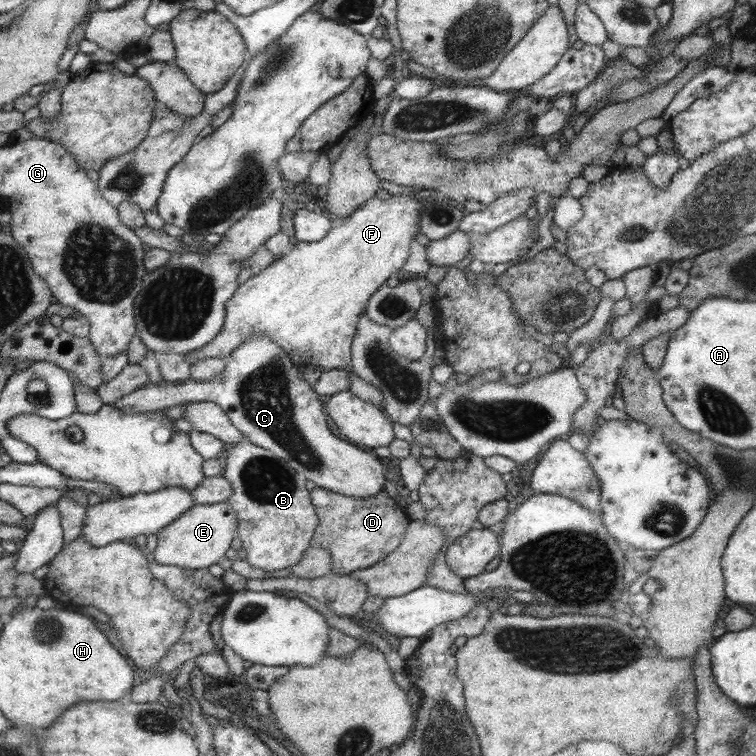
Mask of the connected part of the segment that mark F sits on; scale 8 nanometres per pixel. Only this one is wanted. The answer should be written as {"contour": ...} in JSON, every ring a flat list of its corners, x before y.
{"contour":[[414,194,407,196,391,196,388,200,372,198,366,201,364,205,358,207,350,217,344,217,339,221,336,221,333,228,328,232,328,235,324,239,319,240,318,242,298,242,293,245,291,250,286,252,284,256,280,256,269,267,260,271,256,276,250,277,242,284,242,288,234,293,234,296,230,298,228,304,226,304,225,325,222,326,221,332,214,337,212,342,209,342,204,348,196,350,194,354,184,354,183,356,178,357,178,359,186,360,190,362,190,364,206,358,224,359,230,356,230,353,234,352,238,348,238,345,244,343,248,337,258,335,258,333,264,333,268,335,268,337,272,337,273,341,278,343,278,346,281,346,282,350,286,351,286,353,290,355,290,358,300,366,319,366,320,368,323,368,324,371,350,368,353,360,353,338,357,334,357,325,360,324,361,317,364,316,366,309,368,308,370,297,372,297,382,285,389,284,400,276,400,270,408,260,410,254,410,243,420,232,420,224,422,222,422,219,420,219,420,210,422,210,422,208,423,204,416,198,416,196,414,196]]}

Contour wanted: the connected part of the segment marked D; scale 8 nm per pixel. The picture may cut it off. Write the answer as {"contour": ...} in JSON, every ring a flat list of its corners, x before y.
{"contour":[[316,487,310,492,313,506,321,518,312,546,330,550,331,573,350,575,386,560,390,553,402,544,408,528,408,518,396,500,388,494,376,494,369,498,352,498,336,491]]}

